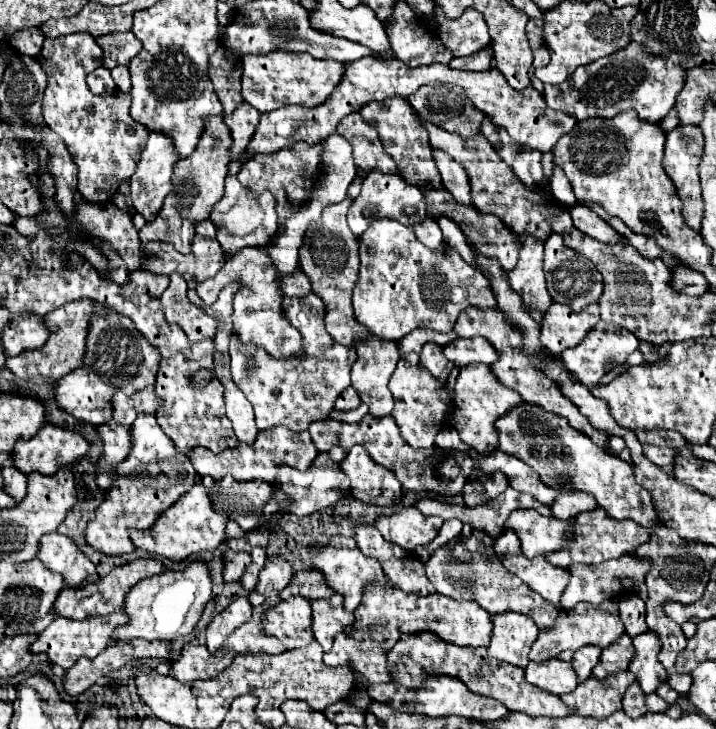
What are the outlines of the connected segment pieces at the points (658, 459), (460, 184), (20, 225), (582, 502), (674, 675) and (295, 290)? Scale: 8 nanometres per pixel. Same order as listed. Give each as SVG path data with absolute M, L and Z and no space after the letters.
M644 446L644 454L650 462L660 466L666 474L672 476L674 472L674 460L676 460L676 448L656 448L656 446Z
M434 152L434 158L446 190L450 190L454 200L460 200L460 204L474 208L474 204L470 204L470 180L466 176L466 170L446 152Z
M16 218L14 220L14 228L20 232L20 234L24 234L24 236L34 236L38 230L42 230L44 226L40 226L36 220L32 220L32 218Z
M564 492L556 498L556 502L550 508L556 518L568 520L578 516L580 512L592 512L596 504L594 504L594 498L586 492Z
M670 672L668 674L668 684L678 692L678 694L684 694L690 690L690 684L692 684L692 678L688 674L678 674L678 672Z
M294 272L290 276L282 276L282 292L286 296L296 296L296 298L310 294L312 288L310 288L308 276L304 272Z

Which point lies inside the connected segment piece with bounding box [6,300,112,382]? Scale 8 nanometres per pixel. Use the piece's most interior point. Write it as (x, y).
(64, 350)

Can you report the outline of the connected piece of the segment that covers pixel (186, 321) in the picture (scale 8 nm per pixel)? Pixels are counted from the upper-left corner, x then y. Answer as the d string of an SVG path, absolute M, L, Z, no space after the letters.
M178 272L170 274L170 286L162 294L162 310L170 324L182 326L192 342L214 338L216 320L186 298L186 282Z

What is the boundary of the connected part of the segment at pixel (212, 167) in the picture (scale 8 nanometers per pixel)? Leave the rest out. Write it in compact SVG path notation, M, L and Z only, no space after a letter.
M210 116L204 122L204 132L198 142L198 148L188 156L182 158L174 164L174 190L166 196L162 212L158 212L156 220L148 222L140 230L140 240L142 244L148 244L152 240L168 242L172 244L180 254L192 254L192 238L194 238L194 228L198 222L210 218L212 206L222 198L224 194L224 178L228 174L228 148L232 144L230 130L224 124L222 116Z

